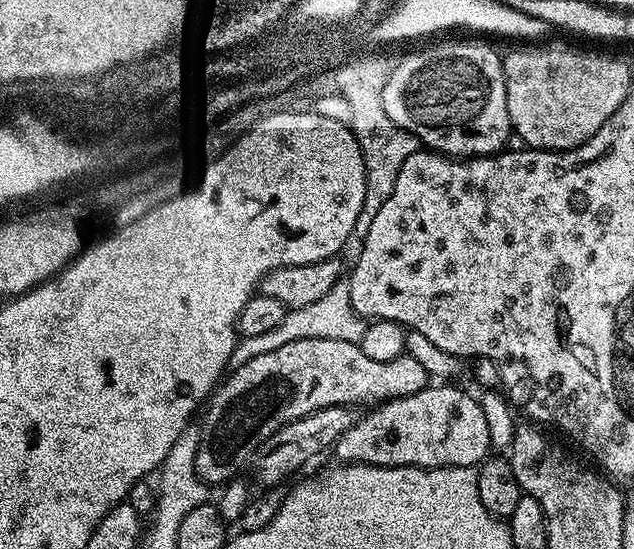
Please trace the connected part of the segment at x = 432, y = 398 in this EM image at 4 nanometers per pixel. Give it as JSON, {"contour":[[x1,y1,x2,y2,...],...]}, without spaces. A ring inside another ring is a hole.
{"contour":[[437,384,420,388,415,394,397,396,386,400,380,406,373,406,362,415,338,438,335,445,336,459,351,464,370,464,394,468,411,466,412,468,473,468,490,455,487,418,483,418,481,401,476,395,468,396,461,388,452,388,449,384]]}

